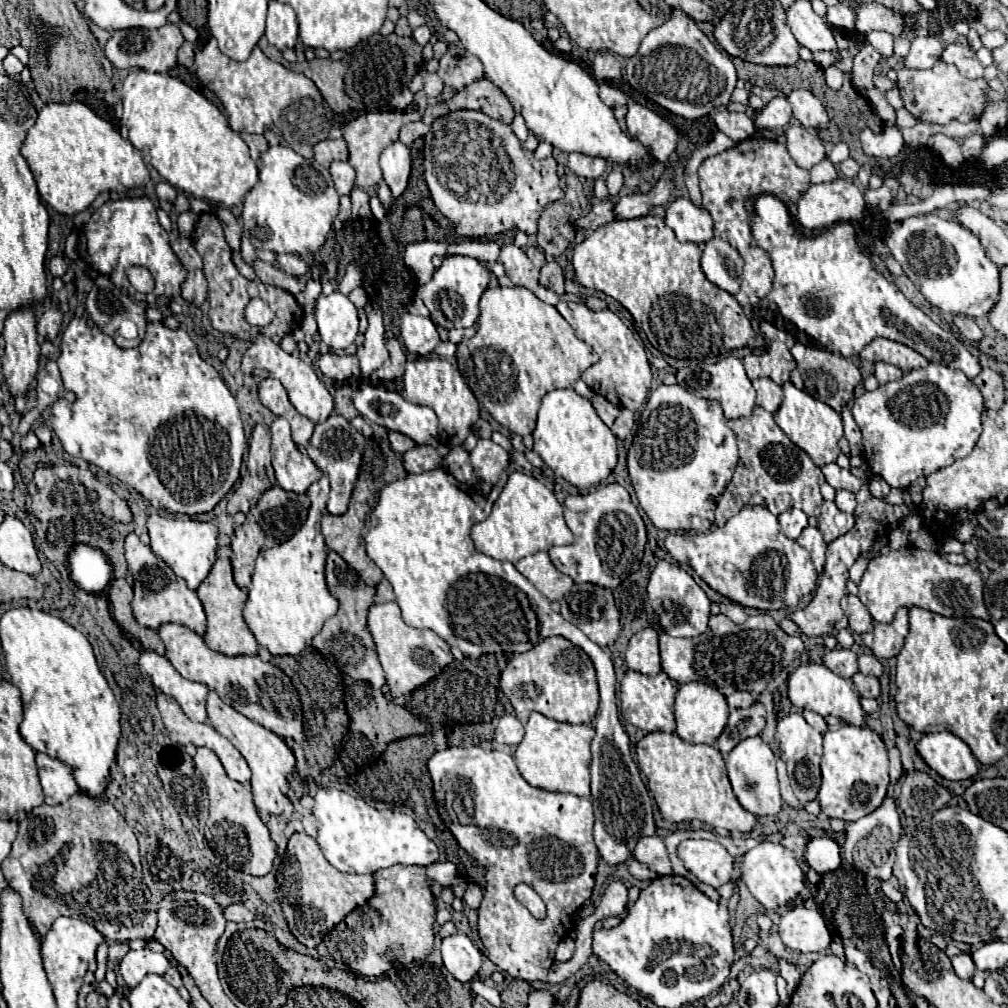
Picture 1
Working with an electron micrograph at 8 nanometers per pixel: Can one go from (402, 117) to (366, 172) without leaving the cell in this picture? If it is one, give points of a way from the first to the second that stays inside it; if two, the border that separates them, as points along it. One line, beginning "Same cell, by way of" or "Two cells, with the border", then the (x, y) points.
Same cell, by way of (363, 170)

